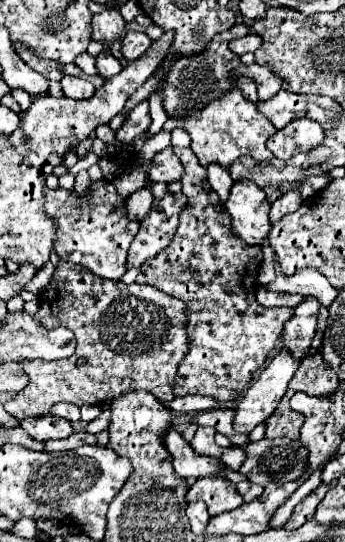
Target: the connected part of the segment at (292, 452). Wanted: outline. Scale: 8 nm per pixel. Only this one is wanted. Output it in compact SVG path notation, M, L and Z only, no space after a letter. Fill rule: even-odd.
M262 439L246 447L248 457L240 467L250 483L266 487L268 483L298 481L308 471L308 449L300 439Z

